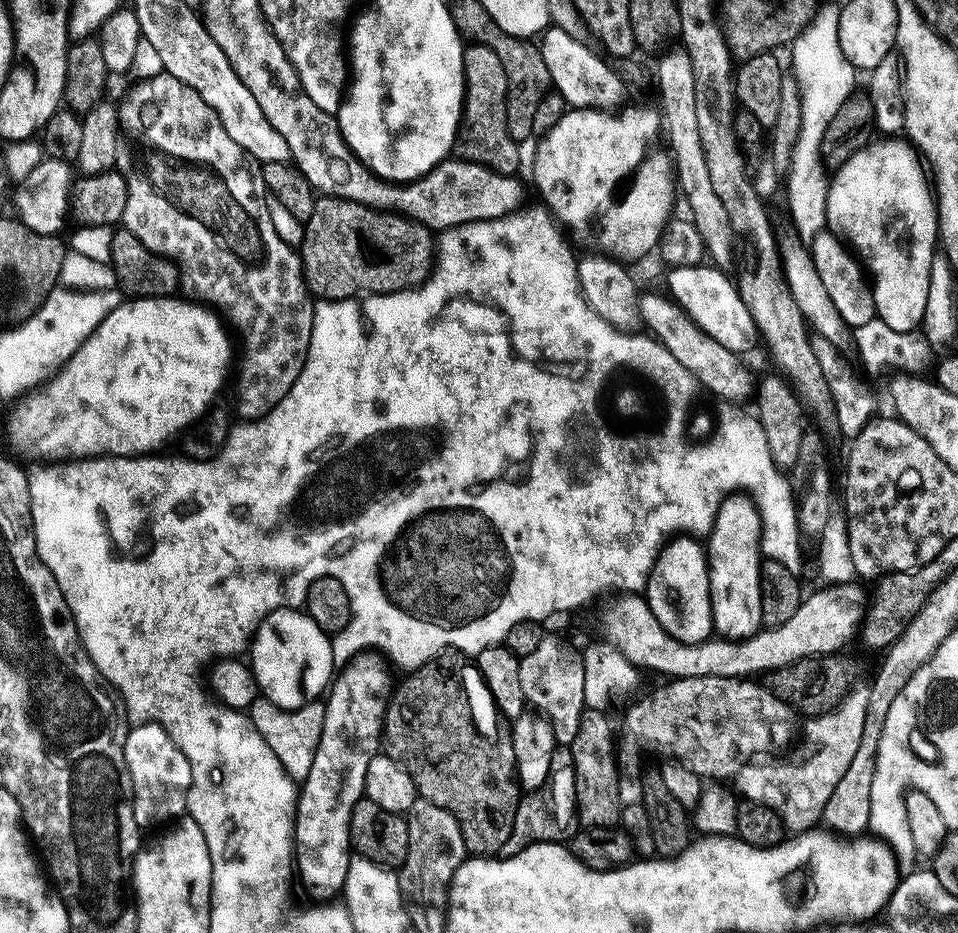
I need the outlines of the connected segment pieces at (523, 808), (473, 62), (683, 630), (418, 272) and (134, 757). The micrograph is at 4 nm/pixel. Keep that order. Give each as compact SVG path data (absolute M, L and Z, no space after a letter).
M560 746L550 757L544 784L521 795L520 805L514 814L514 828L518 828L518 838L526 838L528 848L532 844L559 844L567 841L576 823L576 779L572 769L572 754L567 747Z
M469 43L464 50L464 107L460 114L460 127L456 129L454 156L470 164L477 164L503 176L516 176L520 168L520 152L506 126L506 70L498 62L498 54L482 46Z
M676 538L665 543L648 575L646 589L646 599L654 618L658 618L669 635L682 644L700 644L714 632L706 552L696 544L699 543L692 538Z
M340 194L321 195L314 206L314 214L310 214L303 228L304 241L300 244L298 259L304 266L304 280L308 283L309 293L321 300L350 300L359 297L359 292L401 292L403 288L423 284L434 266L434 236L429 229L391 211L367 208Z
M138 724L129 727L124 757L126 770L130 774L134 822L141 830L148 830L155 824L167 825L185 815L192 767L186 754L178 750L174 738L170 738L170 734L162 725Z

